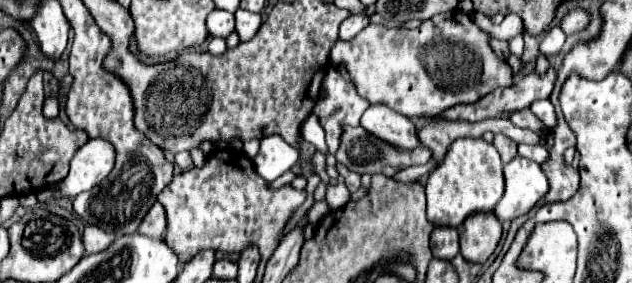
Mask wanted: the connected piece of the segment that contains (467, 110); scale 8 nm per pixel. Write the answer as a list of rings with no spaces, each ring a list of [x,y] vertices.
[[[551,67],[545,77],[537,73],[529,73],[523,79],[517,79],[513,87],[497,89],[487,97],[479,99],[471,105],[457,105],[449,111],[441,113],[445,119],[465,119],[465,121],[481,121],[487,117],[501,117],[515,109],[525,109],[537,99],[547,99],[555,87],[557,71]]]

